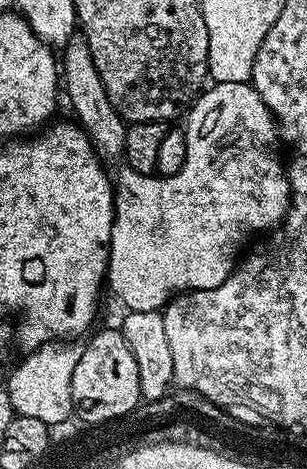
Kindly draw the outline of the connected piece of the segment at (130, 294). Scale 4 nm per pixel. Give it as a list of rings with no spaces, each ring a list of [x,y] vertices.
[[[250,82],[208,85],[194,99],[186,114],[185,164],[181,164],[177,173],[165,178],[142,174],[123,164],[113,174],[115,215],[105,282],[127,305],[128,311],[162,311],[177,294],[188,290],[212,290],[225,284],[240,261],[239,249],[246,244],[247,238],[274,230],[291,206],[291,185],[284,159],[283,162],[279,159],[279,128],[265,100],[261,100]]]

